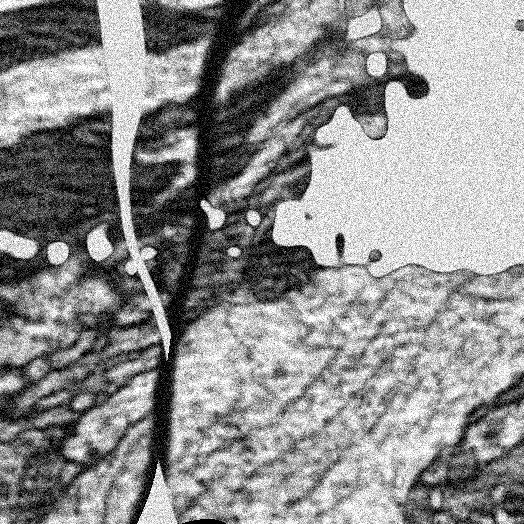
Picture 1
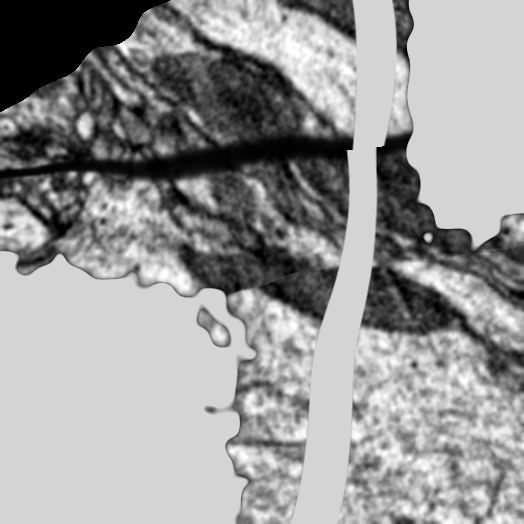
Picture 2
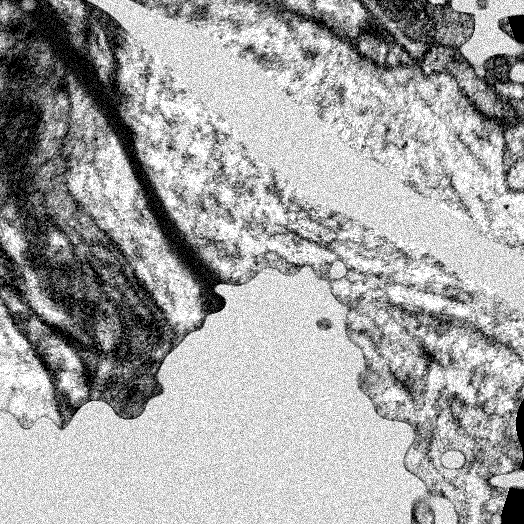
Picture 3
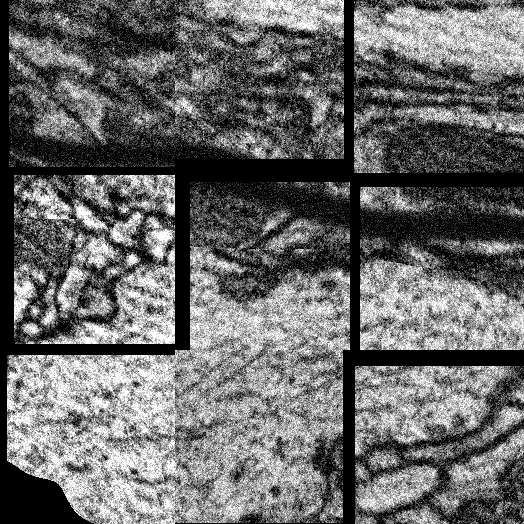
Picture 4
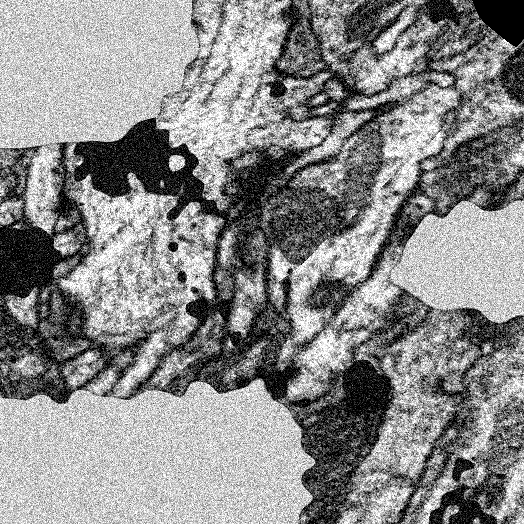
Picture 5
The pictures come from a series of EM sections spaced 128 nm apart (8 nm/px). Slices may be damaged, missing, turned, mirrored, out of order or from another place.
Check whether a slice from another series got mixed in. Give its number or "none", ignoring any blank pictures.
none

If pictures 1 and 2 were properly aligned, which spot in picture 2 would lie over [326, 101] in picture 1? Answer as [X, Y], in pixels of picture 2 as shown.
[504, 285]

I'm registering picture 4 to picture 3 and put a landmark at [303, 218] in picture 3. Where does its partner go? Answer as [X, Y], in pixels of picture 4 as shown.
[313, 390]

